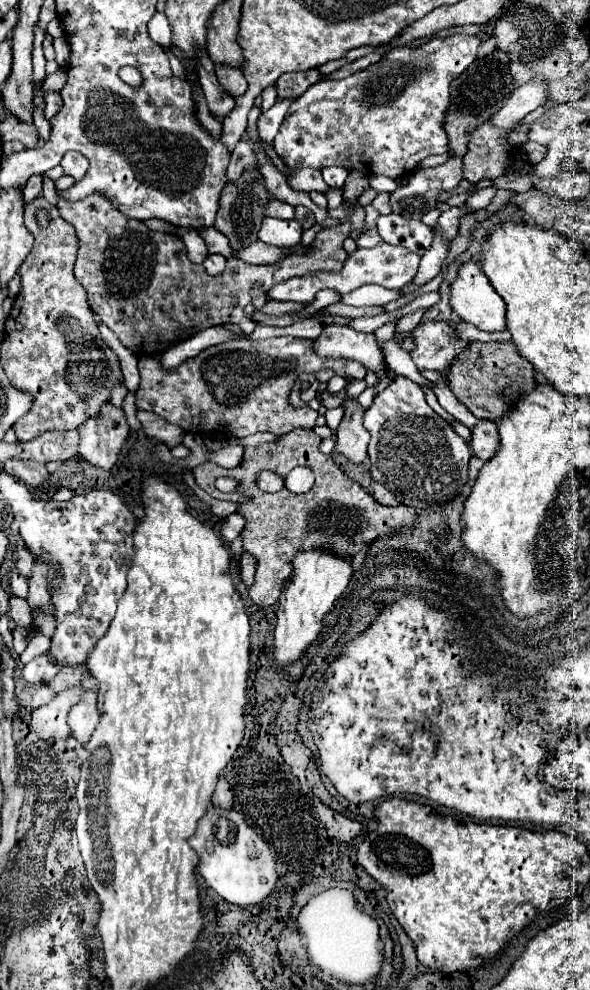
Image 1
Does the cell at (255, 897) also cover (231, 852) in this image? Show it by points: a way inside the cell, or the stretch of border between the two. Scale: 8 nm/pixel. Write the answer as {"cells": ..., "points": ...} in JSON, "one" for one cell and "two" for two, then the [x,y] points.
{"cells":"one","points":[[241,875]]}

